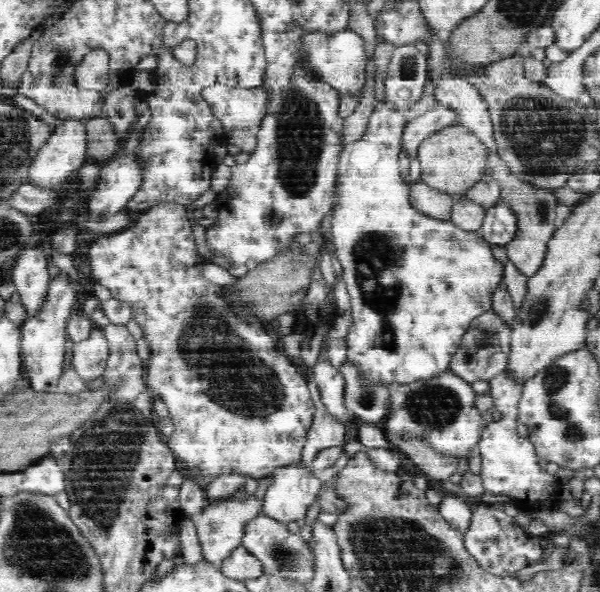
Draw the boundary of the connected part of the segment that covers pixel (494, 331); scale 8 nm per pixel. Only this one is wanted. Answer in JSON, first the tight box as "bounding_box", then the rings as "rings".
{"bounding_box":[451,310,512,382],"rings":[[[492,310],[475,318],[460,340],[457,352],[451,358],[451,371],[467,382],[491,380],[508,367],[512,329],[507,328]]]}

